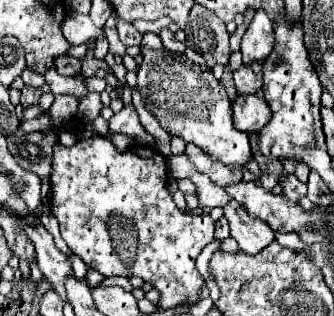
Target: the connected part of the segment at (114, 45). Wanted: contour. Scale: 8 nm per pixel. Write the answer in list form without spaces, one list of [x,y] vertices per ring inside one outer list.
[[[103,27],[103,31],[105,31],[105,35],[109,37],[109,53],[123,57],[127,51],[125,51],[123,43],[119,41],[119,37],[117,37],[117,31],[115,31],[115,29],[109,29],[109,27]]]

